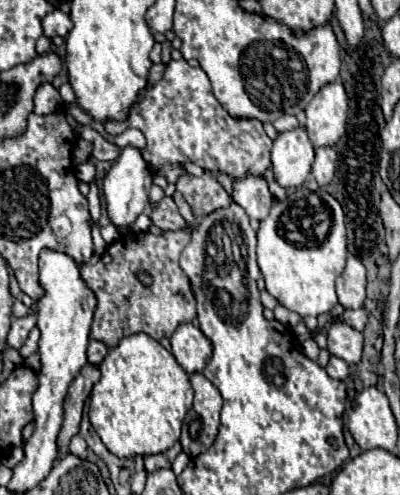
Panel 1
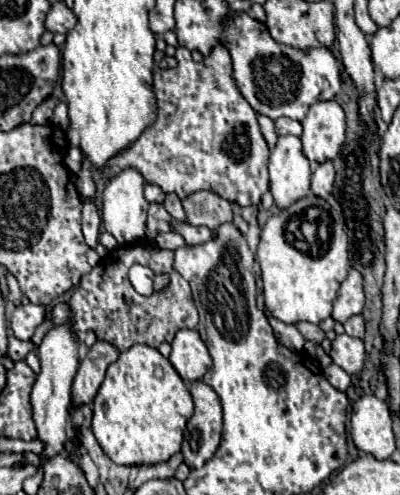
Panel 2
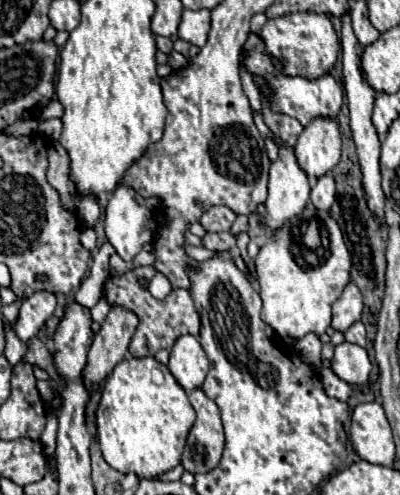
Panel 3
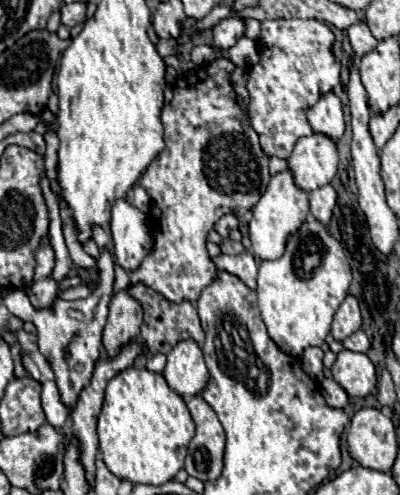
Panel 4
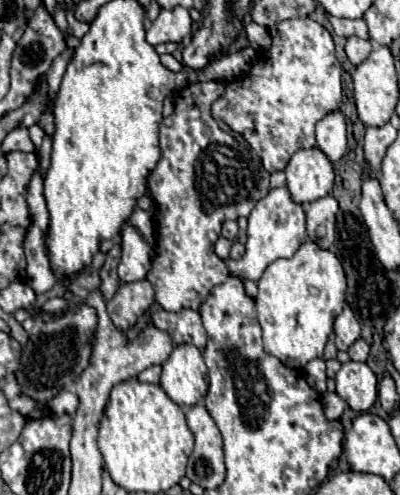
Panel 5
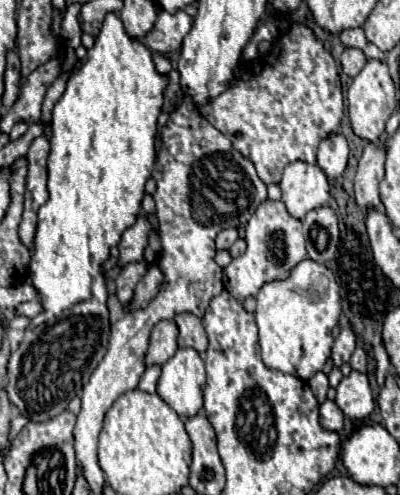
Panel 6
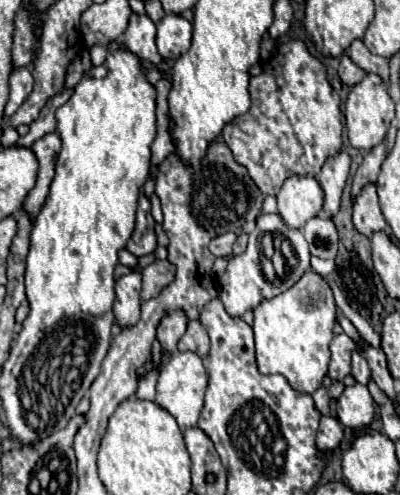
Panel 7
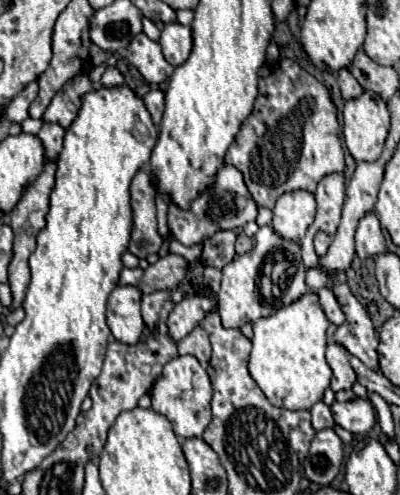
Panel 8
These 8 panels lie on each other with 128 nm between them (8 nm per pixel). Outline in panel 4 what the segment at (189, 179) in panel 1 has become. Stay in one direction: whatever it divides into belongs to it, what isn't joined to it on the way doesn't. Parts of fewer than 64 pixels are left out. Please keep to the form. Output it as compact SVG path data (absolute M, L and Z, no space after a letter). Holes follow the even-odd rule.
M224 214L216 224L214 224L214 230L220 234L220 236L228 236L230 234L230 230L234 230L234 228L238 228L238 220L236 220L236 216L234 214Z

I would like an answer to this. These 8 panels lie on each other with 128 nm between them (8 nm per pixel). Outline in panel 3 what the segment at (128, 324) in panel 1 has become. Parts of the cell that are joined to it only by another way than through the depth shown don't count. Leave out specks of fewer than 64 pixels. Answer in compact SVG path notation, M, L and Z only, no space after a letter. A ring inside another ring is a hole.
M136 266L120 276L110 274L102 286L102 296L108 300L110 306L120 306L126 308L130 312L134 312L140 318L140 324L130 340L130 354L132 356L154 356L158 350L166 348L170 350L172 344L182 336L182 334L192 334L198 336L200 332L200 318L194 310L194 302L188 290L184 288L176 288L172 290L164 300L154 298L148 290L142 290L138 286L138 278L146 278L146 276L154 276L154 268L152 266Z

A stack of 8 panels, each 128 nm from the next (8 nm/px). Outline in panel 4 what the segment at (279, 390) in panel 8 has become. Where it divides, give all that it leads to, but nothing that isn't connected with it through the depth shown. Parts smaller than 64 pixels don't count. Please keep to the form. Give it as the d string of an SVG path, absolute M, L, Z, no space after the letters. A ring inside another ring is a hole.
M310 216L310 220L304 222L300 230L288 236L284 254L278 260L262 260L258 268L258 308L262 312L262 320L268 328L268 334L278 344L278 348L292 356L298 356L308 346L320 346L330 332L330 322L336 308L348 294L350 282L352 272L342 244L328 232L324 224Z

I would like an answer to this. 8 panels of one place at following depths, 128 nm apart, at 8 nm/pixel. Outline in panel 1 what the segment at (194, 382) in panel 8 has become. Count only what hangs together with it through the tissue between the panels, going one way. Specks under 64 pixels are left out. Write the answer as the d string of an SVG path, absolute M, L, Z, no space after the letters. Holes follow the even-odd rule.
M180 324L172 334L172 354L178 364L188 372L202 372L206 362L212 356L212 342L204 336L204 332L192 324Z

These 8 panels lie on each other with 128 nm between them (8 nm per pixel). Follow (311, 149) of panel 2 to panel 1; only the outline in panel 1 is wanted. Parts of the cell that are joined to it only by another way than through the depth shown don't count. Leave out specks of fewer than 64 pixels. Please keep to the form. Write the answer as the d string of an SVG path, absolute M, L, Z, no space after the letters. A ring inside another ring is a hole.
M328 82L322 86L312 102L306 106L306 128L314 146L336 144L346 128L348 96L342 82Z

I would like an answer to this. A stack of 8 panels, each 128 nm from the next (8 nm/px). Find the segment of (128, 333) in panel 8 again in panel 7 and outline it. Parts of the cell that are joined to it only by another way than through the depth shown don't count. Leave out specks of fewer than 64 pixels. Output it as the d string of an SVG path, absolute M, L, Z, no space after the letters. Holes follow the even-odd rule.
M130 272L116 280L114 316L120 326L136 324L136 320L140 320L140 282L140 272Z

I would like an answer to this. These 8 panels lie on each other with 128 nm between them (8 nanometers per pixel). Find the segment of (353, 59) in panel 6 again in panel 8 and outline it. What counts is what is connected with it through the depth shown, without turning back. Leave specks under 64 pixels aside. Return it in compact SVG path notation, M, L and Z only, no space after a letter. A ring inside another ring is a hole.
M342 68L342 70L338 72L338 86L340 86L342 96L344 96L346 100L356 98L356 96L360 96L360 92L364 92L364 88L358 84L358 80L350 74L348 68Z

